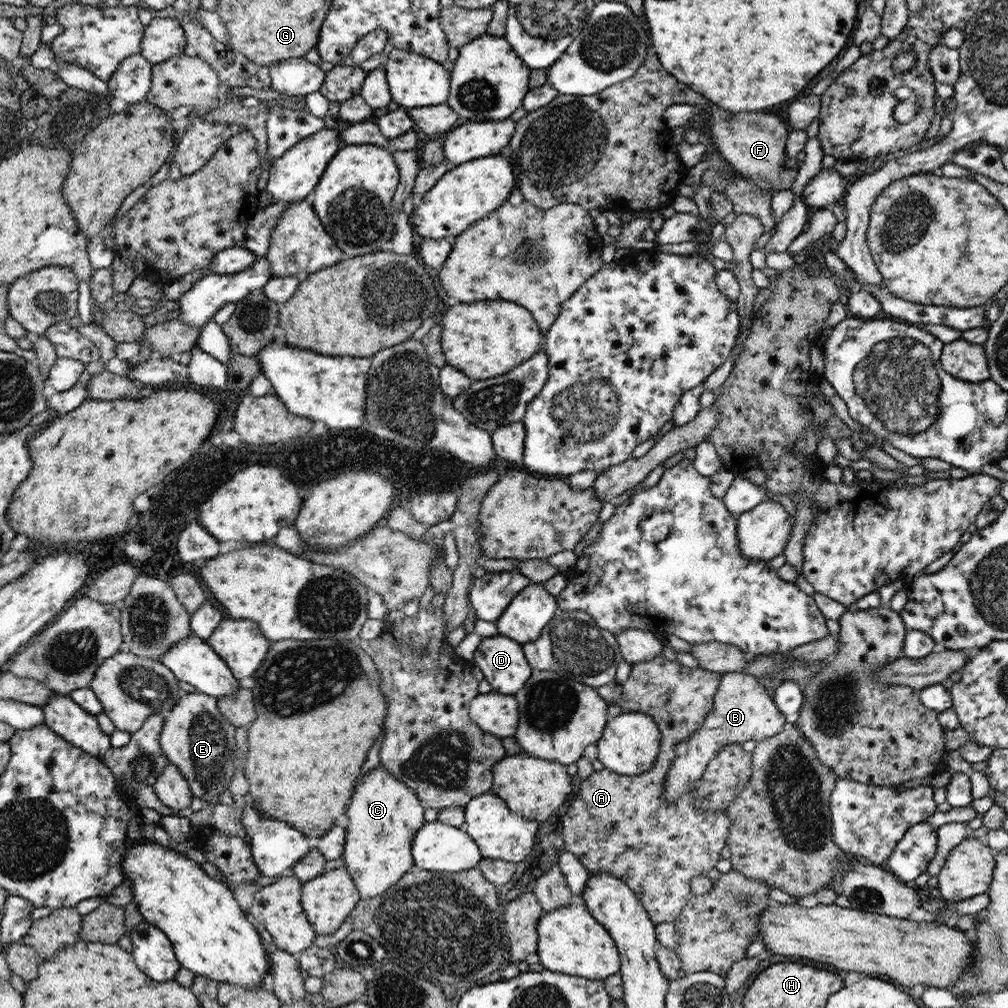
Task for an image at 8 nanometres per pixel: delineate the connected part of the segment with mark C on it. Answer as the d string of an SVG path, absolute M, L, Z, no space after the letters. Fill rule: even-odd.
M382 764L360 776L352 808L345 812L345 847L343 860L355 881L355 888L363 899L381 896L404 873L416 869L412 857L412 838L424 826L423 805L406 784L392 776Z

